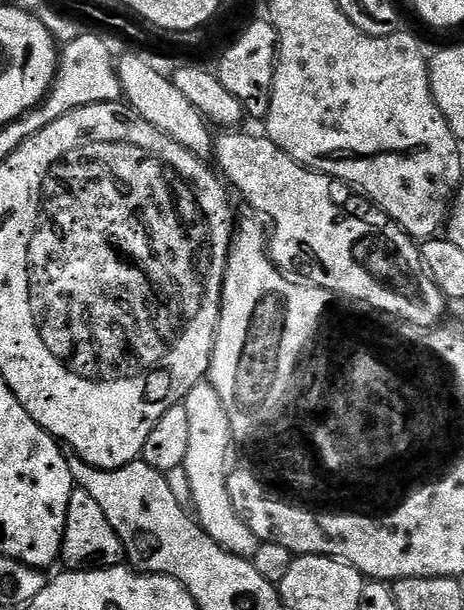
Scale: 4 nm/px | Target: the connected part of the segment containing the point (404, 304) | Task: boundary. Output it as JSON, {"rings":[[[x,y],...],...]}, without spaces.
{"rings":[[[225,130],[220,133],[222,136],[216,137],[216,167],[230,185],[233,183],[237,187],[238,194],[255,211],[262,212],[273,223],[267,247],[269,257],[278,268],[289,270],[289,267],[293,267],[295,271],[302,272],[305,275],[302,277],[316,288],[331,290],[335,296],[355,298],[375,310],[391,314],[394,320],[400,320],[406,325],[413,324],[414,329],[435,328],[446,319],[446,298],[425,268],[418,241],[384,215],[352,216],[345,212],[340,198],[333,193],[333,177],[296,164],[264,134],[252,136],[249,132],[237,131],[241,130]]]}

